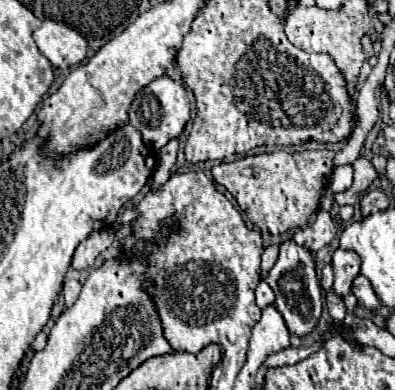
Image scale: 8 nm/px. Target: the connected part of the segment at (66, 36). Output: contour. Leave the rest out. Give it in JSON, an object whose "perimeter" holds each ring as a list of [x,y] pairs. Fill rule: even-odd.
{"perimeter":[[[44,19],[32,37],[38,51],[58,69],[72,69],[86,59],[86,39],[68,25]]]}

